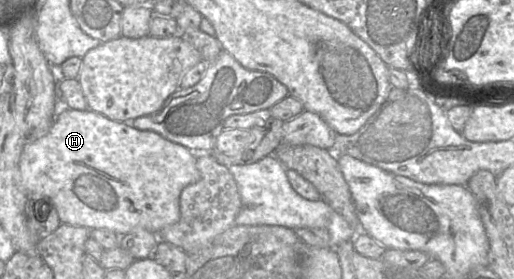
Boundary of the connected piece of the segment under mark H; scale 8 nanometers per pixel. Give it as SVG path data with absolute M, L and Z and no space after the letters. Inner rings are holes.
M59 109L57 116L46 135L27 143L22 150L19 160L20 185L28 195L48 197L56 207L60 222L71 226L93 229L107 229L124 236L138 229L145 229L158 235L165 227L177 223L180 219L180 194L182 190L200 179L196 165L197 154L188 148L171 142L154 131L136 129L132 124L113 121L92 110Z

